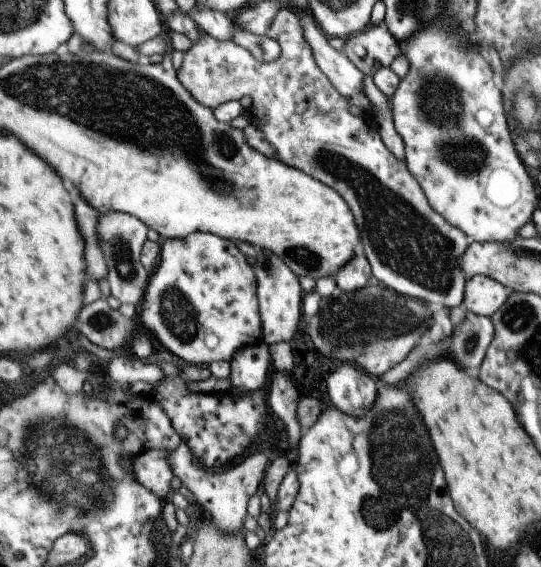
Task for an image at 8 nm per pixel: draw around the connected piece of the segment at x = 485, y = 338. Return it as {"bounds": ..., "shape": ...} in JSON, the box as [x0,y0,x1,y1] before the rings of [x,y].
{"bounds":[449,311,492,377],"shape":[[[467,311],[466,320],[452,334],[449,354],[462,368],[478,377],[492,337],[491,318]]]}

